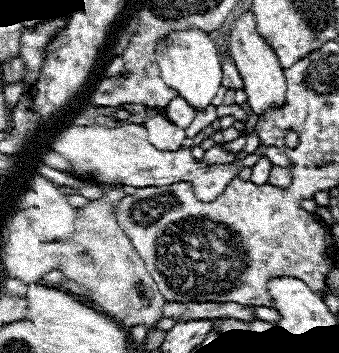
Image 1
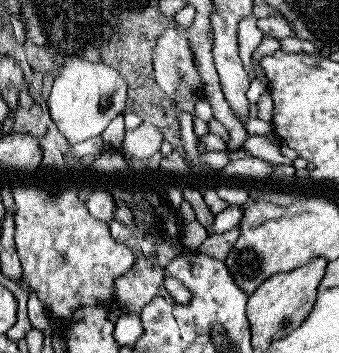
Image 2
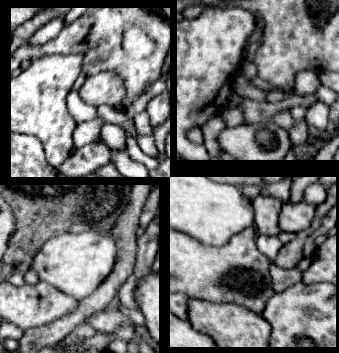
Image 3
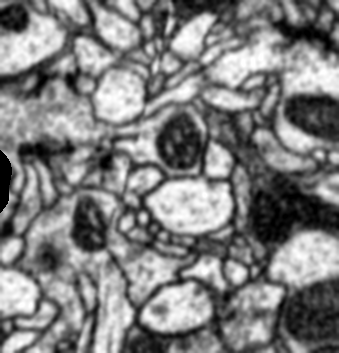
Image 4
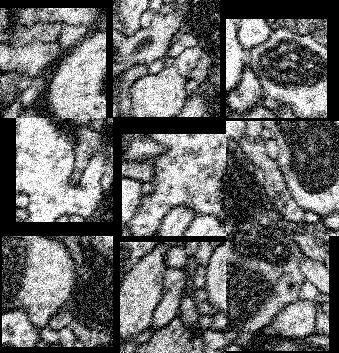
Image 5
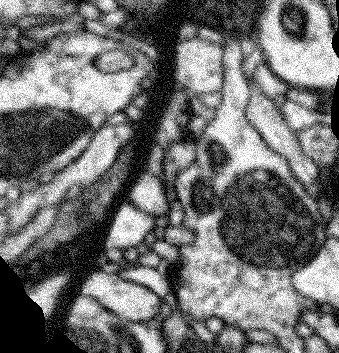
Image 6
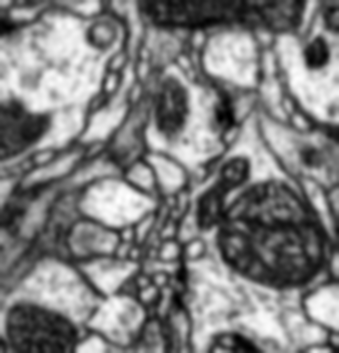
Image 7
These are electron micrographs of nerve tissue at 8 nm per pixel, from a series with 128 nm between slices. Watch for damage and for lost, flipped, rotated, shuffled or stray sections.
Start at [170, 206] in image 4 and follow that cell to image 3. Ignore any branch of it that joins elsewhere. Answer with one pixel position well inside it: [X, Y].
[192, 202]

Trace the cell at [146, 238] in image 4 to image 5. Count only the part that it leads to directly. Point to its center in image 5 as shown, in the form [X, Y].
[214, 340]

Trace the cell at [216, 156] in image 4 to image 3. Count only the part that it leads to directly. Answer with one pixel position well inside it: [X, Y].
[293, 217]

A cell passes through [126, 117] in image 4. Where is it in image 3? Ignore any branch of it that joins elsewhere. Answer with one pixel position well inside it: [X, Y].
[80, 263]

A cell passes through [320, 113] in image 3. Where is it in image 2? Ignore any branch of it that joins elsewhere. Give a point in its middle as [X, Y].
[213, 143]

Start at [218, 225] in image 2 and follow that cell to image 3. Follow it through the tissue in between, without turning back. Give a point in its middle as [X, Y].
[268, 245]

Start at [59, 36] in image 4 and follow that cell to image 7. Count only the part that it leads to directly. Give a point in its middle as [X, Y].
[320, 73]

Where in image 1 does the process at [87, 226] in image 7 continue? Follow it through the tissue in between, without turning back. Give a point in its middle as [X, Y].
[231, 76]

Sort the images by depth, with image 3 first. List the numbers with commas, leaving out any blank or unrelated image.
3, 2, 1, 7, 6, 5, 4

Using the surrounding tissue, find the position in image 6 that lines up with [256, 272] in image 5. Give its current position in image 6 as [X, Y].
[244, 196]

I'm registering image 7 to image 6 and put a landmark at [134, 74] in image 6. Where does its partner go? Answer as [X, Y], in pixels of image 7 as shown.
[117, 47]

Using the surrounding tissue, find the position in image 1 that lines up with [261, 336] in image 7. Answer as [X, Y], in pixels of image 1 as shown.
[308, 237]

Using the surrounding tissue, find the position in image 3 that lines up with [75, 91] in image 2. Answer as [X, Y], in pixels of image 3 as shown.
[79, 252]

